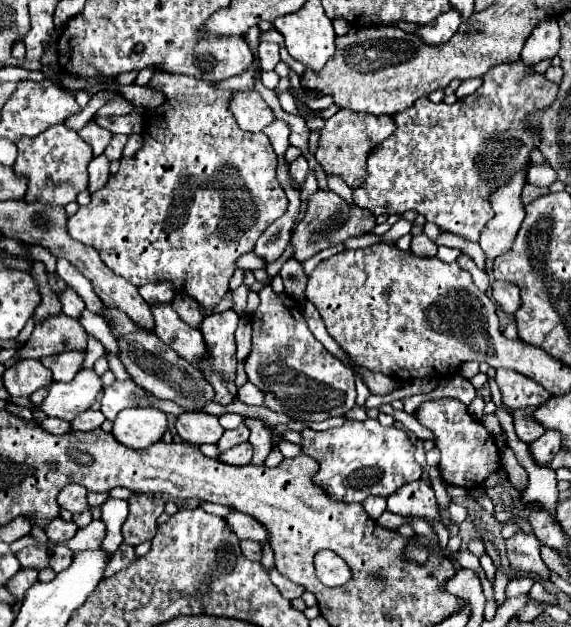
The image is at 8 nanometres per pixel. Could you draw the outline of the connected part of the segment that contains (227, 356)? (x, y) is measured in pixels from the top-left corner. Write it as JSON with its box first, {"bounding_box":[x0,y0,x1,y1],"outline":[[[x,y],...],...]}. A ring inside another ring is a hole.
{"bounding_box":[200,310,238,406],"outline":[[[226,310],[220,314],[212,314],[206,316],[200,324],[200,332],[204,336],[206,342],[206,354],[200,360],[200,372],[204,374],[206,382],[212,384],[214,388],[214,402],[226,406],[234,400],[236,396],[236,384],[234,384],[234,376],[236,376],[236,344],[234,344],[234,330],[238,326],[238,314],[234,310]]]}

